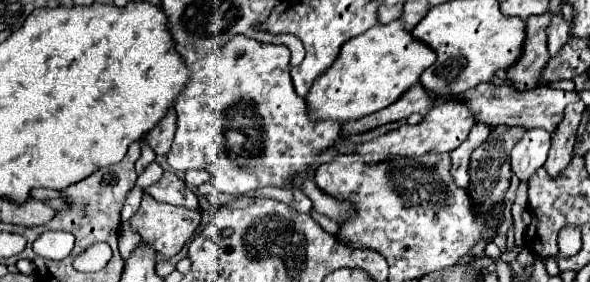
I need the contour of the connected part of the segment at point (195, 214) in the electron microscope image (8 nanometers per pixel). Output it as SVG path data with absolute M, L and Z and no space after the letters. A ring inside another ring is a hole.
M144 193L140 209L130 219L130 227L134 233L138 233L142 237L142 243L150 245L158 255L164 255L164 257L174 257L176 253L180 253L180 249L192 237L192 233L196 231L198 225L200 225L200 211L190 211L184 207L160 203L154 197L150 197L148 193Z

